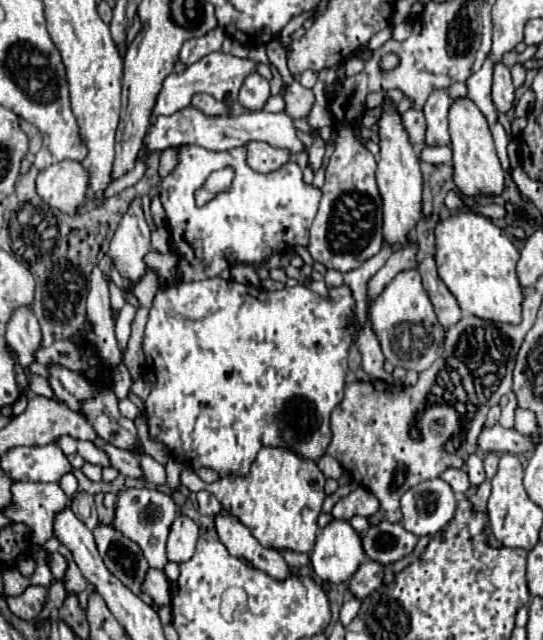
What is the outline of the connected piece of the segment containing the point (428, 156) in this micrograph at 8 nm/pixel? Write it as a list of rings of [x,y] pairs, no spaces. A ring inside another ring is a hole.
[[[426,146],[420,154],[420,160],[430,164],[444,164],[452,160],[452,148],[450,146]]]

